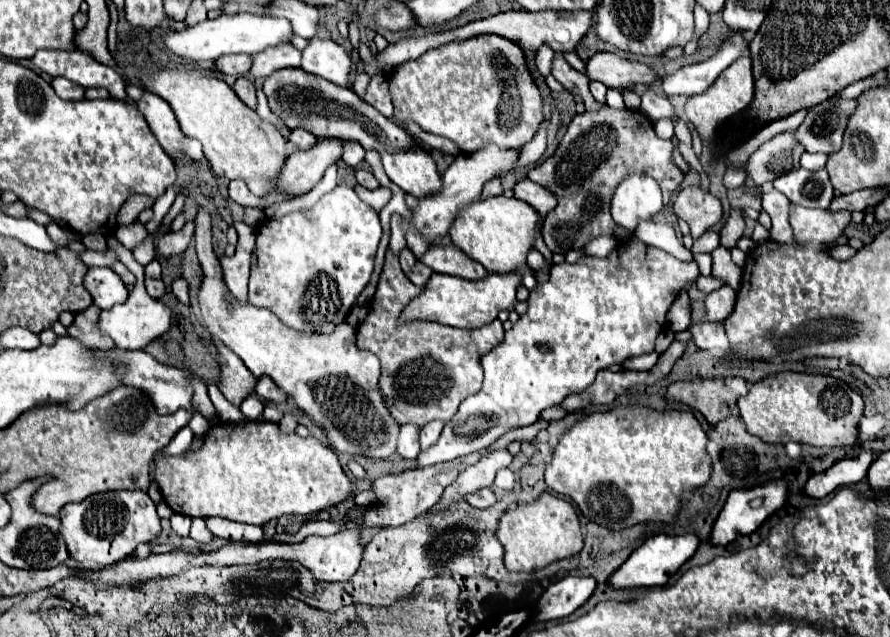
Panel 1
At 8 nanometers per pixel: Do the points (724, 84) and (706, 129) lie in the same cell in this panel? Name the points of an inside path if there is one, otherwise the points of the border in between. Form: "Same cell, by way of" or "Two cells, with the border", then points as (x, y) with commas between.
Same cell, by way of (717, 107)

